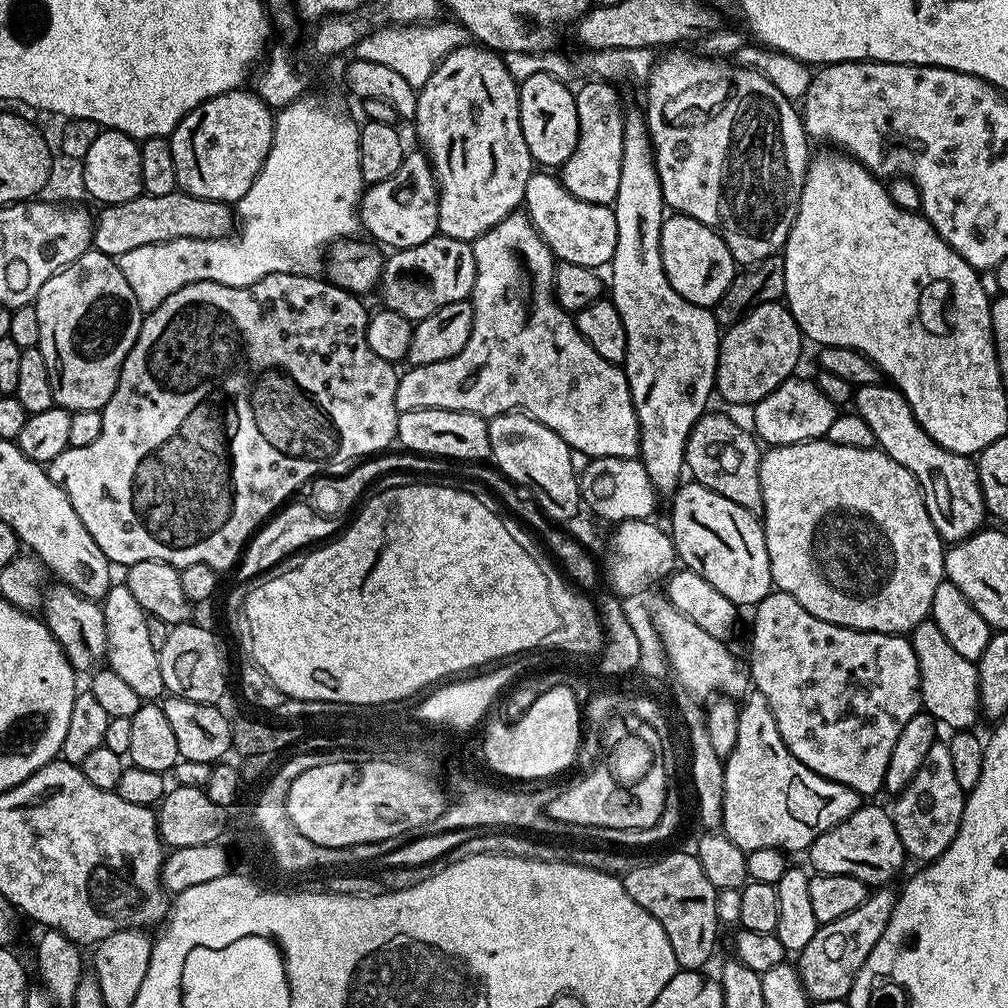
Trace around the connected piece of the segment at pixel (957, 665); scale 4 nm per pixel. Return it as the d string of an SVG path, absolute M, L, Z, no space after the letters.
M923 620L910 633L912 654L918 658L920 671L920 694L923 711L941 725L949 724L952 730L968 730L976 719L981 719L980 674L973 661L962 658L950 642L946 642L942 630L931 620Z

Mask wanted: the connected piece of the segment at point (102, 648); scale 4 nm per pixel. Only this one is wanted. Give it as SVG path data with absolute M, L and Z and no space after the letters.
M59 582L53 584L53 588L49 592L47 589L42 596L42 619L68 655L68 660L77 673L91 673L105 663L108 655L103 607L95 599L84 597L67 584Z

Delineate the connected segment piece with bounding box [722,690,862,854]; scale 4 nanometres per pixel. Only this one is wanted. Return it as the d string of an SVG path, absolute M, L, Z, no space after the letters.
M752 690L743 697L739 705L738 738L734 742L732 752L724 760L724 823L722 831L734 846L743 852L779 848L785 854L803 853L826 830L838 826L850 814L859 810L862 797L853 788L839 784L810 770L782 742L782 734L778 734L778 726L774 722L774 714L761 692Z

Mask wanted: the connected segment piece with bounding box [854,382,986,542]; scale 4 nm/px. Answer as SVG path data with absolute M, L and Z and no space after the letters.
M884 382L859 385L854 392L854 411L864 419L866 426L870 426L870 430L874 430L880 451L916 476L924 492L930 522L934 522L934 530L938 530L941 540L965 540L985 527L984 495L975 463L967 456L946 450L930 438L914 418L899 388Z

